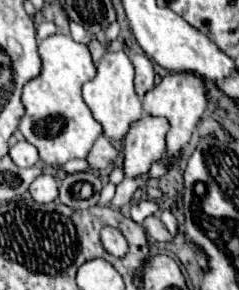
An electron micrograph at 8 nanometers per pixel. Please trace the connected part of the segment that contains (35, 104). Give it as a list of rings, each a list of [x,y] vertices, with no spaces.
[[[53,34],[45,38],[39,44],[39,58],[43,66],[41,74],[29,80],[23,88],[21,100],[25,116],[19,122],[19,132],[39,150],[39,158],[57,170],[73,158],[87,158],[93,142],[103,134],[101,124],[97,124],[81,98],[81,86],[95,76],[95,66],[91,62],[89,48],[67,34]]]

